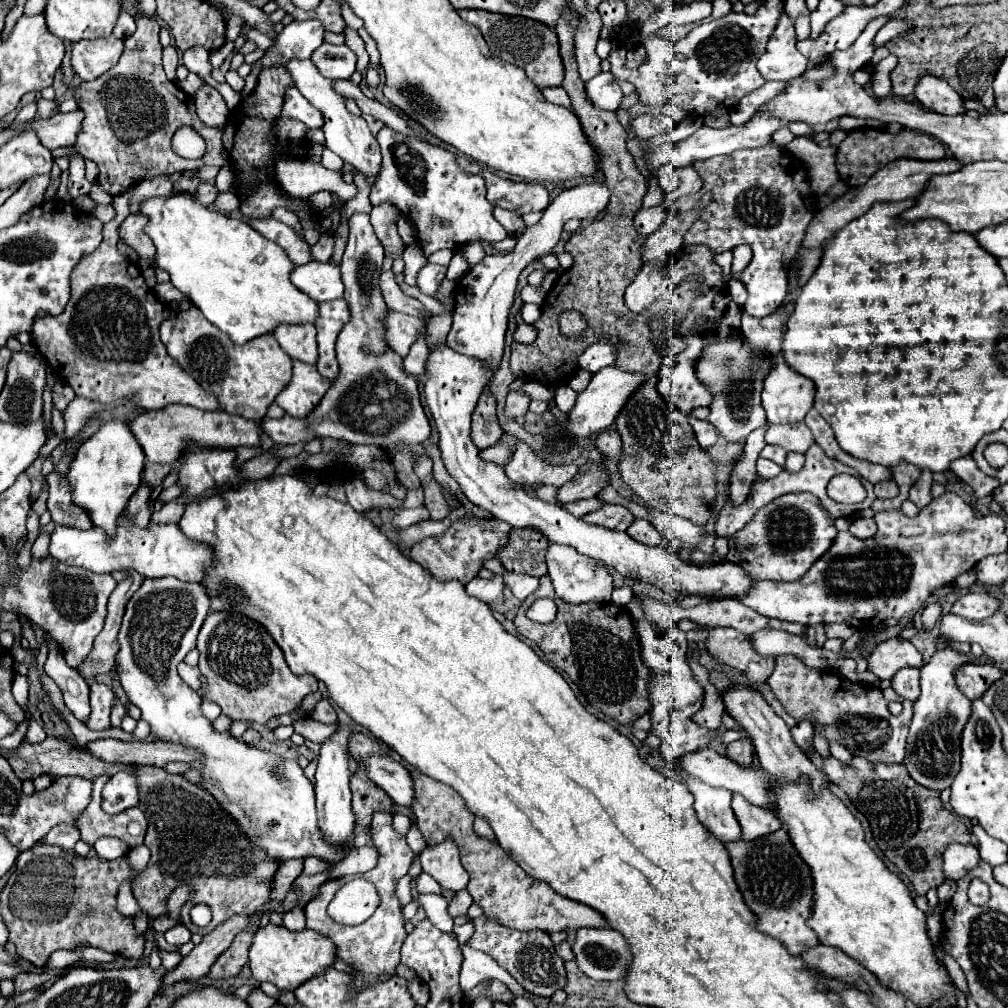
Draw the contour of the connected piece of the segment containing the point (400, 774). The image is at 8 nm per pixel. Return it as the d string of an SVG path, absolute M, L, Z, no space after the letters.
M372 756L366 760L368 776L384 788L384 792L398 804L410 808L414 800L414 788L412 788L412 776L410 772L396 762L390 756Z

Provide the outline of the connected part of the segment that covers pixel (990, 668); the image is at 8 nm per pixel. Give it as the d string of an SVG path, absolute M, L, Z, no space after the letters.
M964 664L956 670L956 684L970 700L974 700L980 698L1000 676L1002 672L994 664Z

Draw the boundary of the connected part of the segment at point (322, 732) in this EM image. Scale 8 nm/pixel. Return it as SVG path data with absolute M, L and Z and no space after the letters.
M312 718L296 720L292 726L298 734L302 734L306 740L312 740L312 742L324 742L336 730L336 724L322 724Z

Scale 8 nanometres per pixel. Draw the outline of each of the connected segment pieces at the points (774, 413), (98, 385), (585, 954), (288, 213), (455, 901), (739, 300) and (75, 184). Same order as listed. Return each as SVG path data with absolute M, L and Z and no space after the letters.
M776 358L772 372L764 378L762 406L772 424L794 424L804 420L814 402L814 384L792 372L784 358Z
M136 186L130 188L130 192L124 192L120 196L114 196L114 210L116 218L104 224L102 230L102 244L92 252L90 256L84 256L84 260L74 268L72 272L72 296L66 304L64 312L60 316L46 316L34 322L34 336L36 342L40 342L40 350L46 356L46 360L54 366L54 370L60 374L60 378L74 388L76 396L110 404L122 398L128 398L134 404L138 402L138 394L144 396L144 408L146 410L158 410L168 404L188 404L200 410L218 410L218 400L204 392L198 382L188 376L176 360L172 360L160 340L160 324L164 318L170 316L170 308L156 296L152 288L146 286L140 268L126 256L122 256L116 250L118 244L118 226L124 222L124 218L130 214L130 198Z
M580 928L572 948L580 970L592 980L624 980L632 966L628 942L616 930Z
M276 208L276 212L272 212L272 218L280 220L280 222L284 222L284 224L288 224L288 226L292 226L292 230L302 238L300 220L296 220L296 214L294 214L292 210L288 210L288 208Z
M460 890L460 892L456 892L454 898L450 900L450 904L448 904L448 914L450 914L452 918L456 918L456 916L466 916L470 906L472 906L472 898L468 896L466 890Z
M730 279L728 282L728 289L734 302L743 307L748 297L743 283L735 279Z
M70 154L70 168L68 168L68 194L70 198L78 198L82 194L90 194L92 184L84 178L84 158L80 154Z

